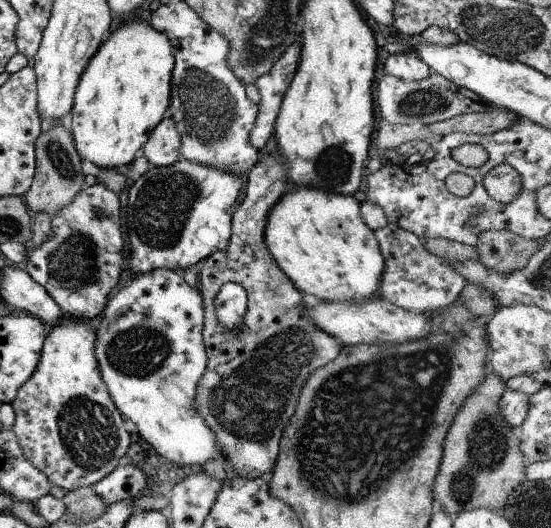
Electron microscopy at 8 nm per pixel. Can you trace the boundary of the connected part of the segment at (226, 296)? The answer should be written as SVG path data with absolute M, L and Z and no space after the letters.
M228 282L218 290L213 299L215 316L227 332L237 332L243 326L243 316L247 312L247 292L239 283Z

